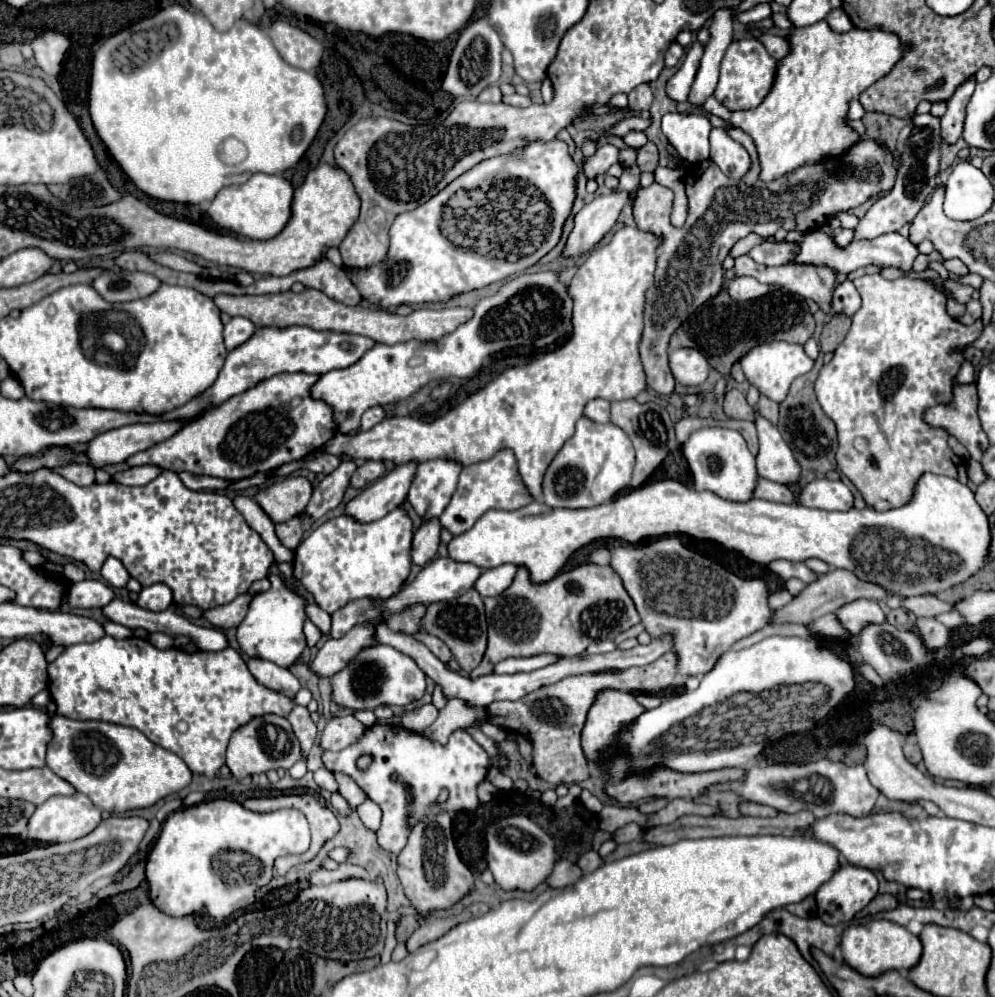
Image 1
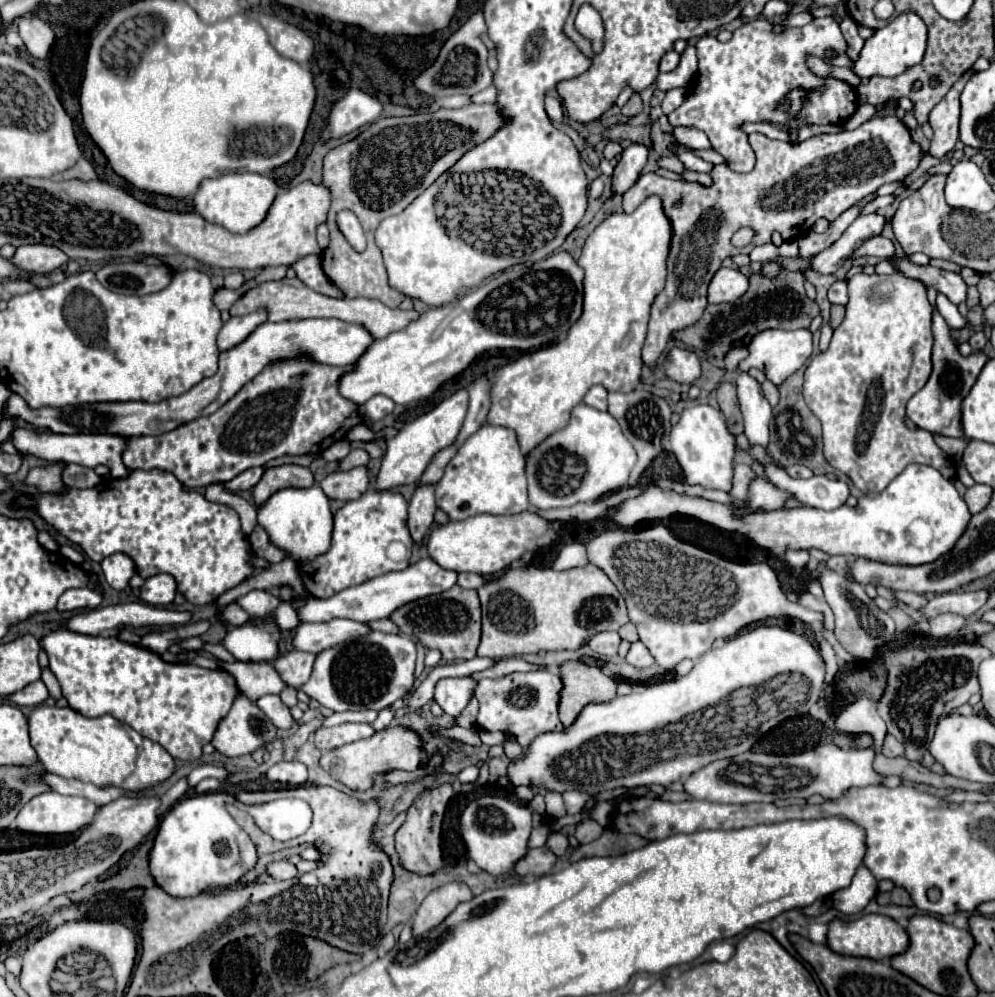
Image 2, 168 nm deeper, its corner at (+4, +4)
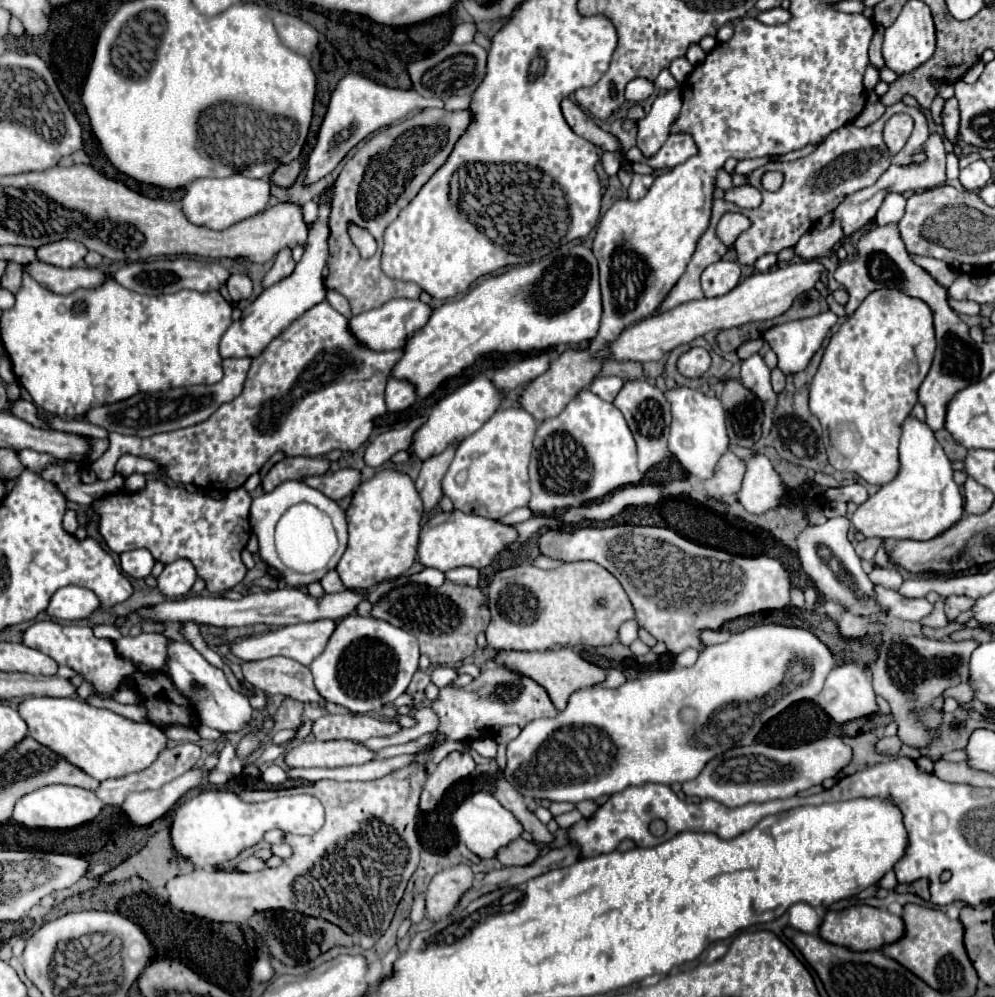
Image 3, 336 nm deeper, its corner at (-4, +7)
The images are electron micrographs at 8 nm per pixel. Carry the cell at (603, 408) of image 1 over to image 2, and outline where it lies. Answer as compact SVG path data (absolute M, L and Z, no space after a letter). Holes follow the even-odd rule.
M601 385L591 387L585 395L585 403L589 407L599 409L599 411L607 411L607 391L605 391L605 387L601 387Z

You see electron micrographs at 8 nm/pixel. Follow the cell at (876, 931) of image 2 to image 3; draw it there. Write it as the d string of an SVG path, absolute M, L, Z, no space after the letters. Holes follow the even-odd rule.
M851 906L839 912L833 912L833 910L825 912L823 922L819 926L819 936L825 942L861 952L861 950L879 950L881 946L899 940L903 936L903 930L905 930L903 920L899 916L889 914L887 910L879 910L873 906Z

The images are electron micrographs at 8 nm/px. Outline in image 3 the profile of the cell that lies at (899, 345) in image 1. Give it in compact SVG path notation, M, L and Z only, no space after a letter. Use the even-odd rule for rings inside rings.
M895 290L871 292L871 296L867 296L867 300L863 300L863 304L855 310L855 314L849 316L841 324L841 328L831 336L809 388L809 408L813 414L821 414L821 418L829 420L827 456L829 464L835 470L853 472L869 484L887 484L897 476L899 424L903 424L903 420L915 406L917 390L923 382L915 358L915 346L923 340L933 342L931 346L935 346L931 310L927 308L927 304L923 304L923 300L911 300L909 296L903 296L903 292Z

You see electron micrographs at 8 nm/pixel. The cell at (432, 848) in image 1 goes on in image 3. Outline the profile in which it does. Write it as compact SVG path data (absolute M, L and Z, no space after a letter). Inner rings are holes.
M451 752L445 756L431 772L421 792L421 810L429 812L437 806L443 792L457 782L457 776L471 776L475 772L475 762L469 752Z

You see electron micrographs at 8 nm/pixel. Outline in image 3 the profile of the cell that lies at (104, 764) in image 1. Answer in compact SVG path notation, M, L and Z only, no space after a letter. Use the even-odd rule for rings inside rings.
M25 698L17 706L27 724L27 732L39 744L67 756L71 764L83 768L97 780L121 778L147 768L167 746L167 736L153 724L127 720L111 710L95 708L81 698Z

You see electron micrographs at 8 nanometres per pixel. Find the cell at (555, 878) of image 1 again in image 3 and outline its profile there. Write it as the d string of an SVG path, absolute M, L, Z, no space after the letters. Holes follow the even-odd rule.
M515 838L513 842L509 842L507 846L497 850L497 860L503 866L525 866L531 864L539 854L539 848L523 838Z

